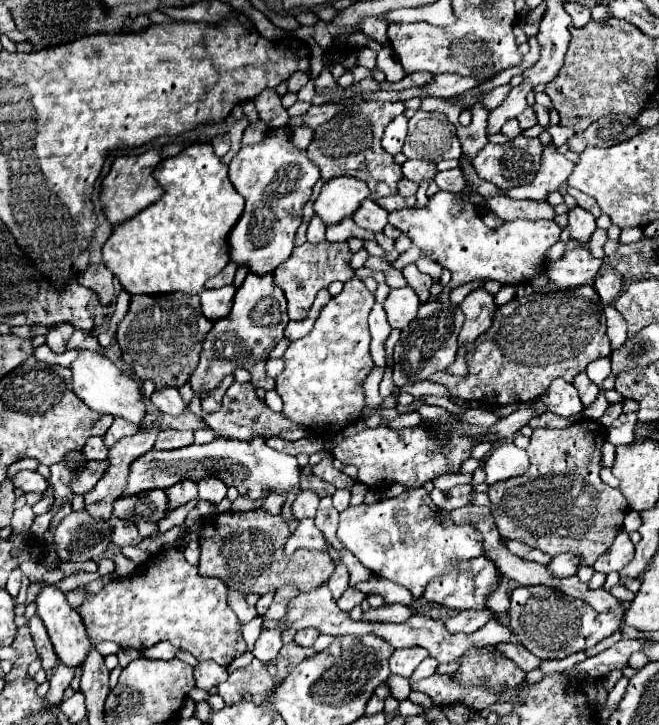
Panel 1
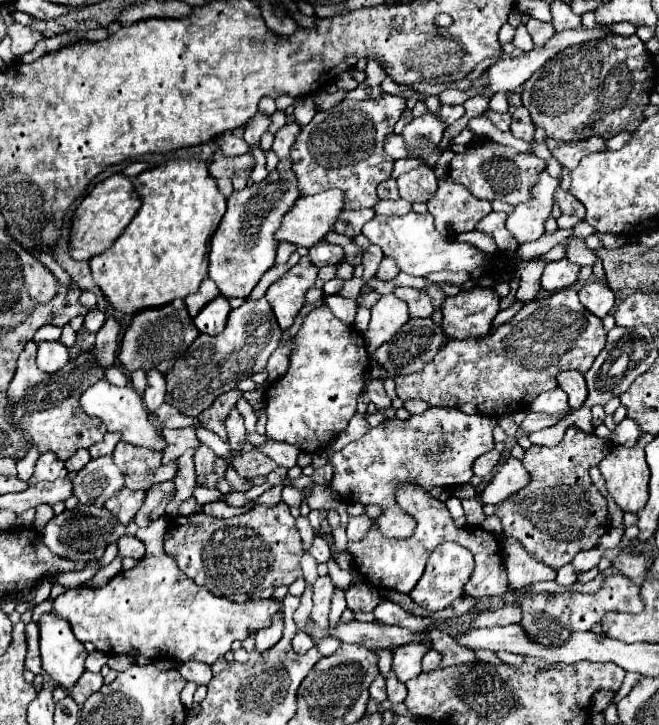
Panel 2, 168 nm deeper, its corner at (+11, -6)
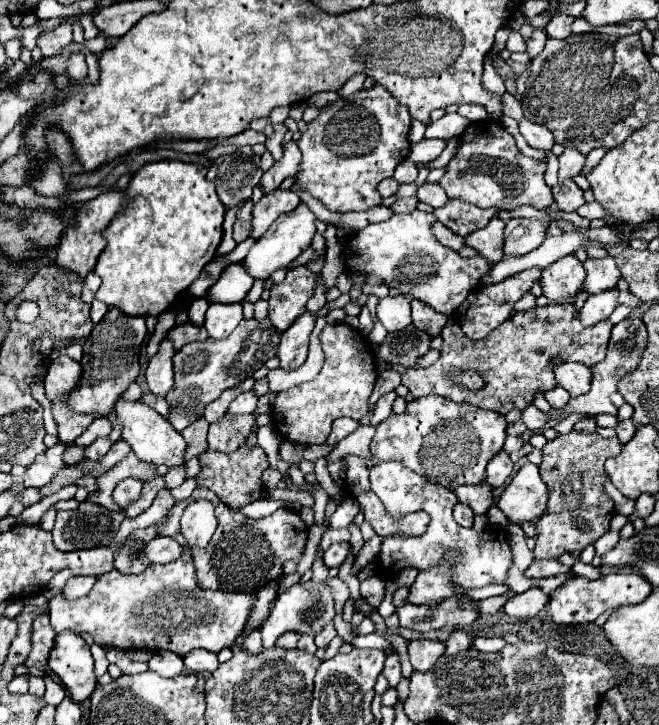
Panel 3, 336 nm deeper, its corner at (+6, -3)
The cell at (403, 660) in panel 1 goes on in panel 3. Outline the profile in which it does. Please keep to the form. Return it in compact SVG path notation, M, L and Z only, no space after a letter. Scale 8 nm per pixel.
M412 640L408 642L408 656L410 664L418 672L428 672L434 662L442 656L444 642L432 642L432 640Z

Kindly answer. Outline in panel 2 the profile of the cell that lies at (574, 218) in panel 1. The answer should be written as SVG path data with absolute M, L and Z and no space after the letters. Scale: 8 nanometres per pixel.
M569 239L567 243L567 259L579 267L589 265L593 267L597 263L597 255L585 245L583 239Z

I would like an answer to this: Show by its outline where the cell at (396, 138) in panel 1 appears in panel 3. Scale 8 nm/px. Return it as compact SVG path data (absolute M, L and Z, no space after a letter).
M422 140L422 142L418 142L418 144L414 144L412 148L410 148L410 160L412 162L420 162L420 164L428 164L428 162L432 162L434 158L438 158L440 156L440 152L444 150L444 146L446 146L446 142L444 140Z

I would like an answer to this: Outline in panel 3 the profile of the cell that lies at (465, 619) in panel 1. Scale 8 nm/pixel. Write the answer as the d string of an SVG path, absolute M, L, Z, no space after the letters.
M530 588L522 594L516 594L504 604L504 614L514 618L534 618L546 604L546 596L540 588Z

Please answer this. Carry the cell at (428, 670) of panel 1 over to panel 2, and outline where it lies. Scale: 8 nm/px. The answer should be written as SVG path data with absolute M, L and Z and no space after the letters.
M435 649L433 651L427 651L427 655L423 657L423 671L437 669L439 663L441 663L441 653L437 653Z

